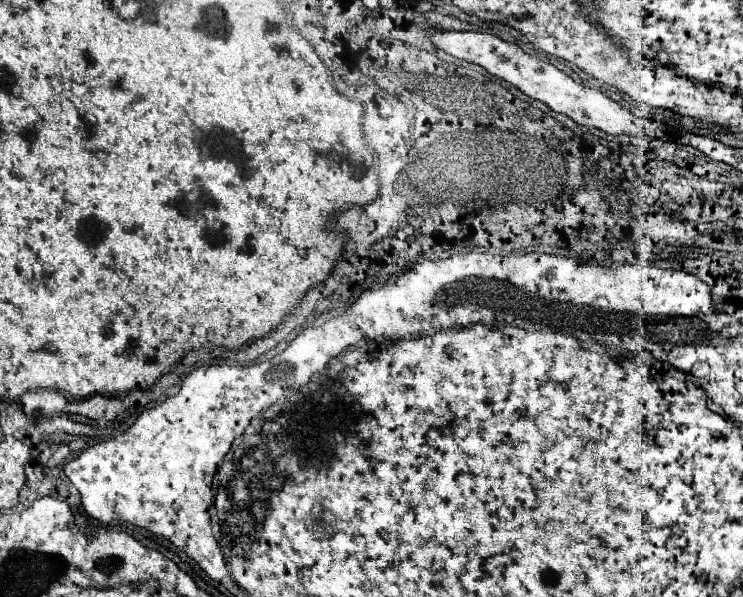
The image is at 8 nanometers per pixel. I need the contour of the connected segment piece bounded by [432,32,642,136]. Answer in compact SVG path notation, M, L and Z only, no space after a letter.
M434 32L432 42L436 48L442 48L444 52L452 54L454 58L482 66L488 74L492 74L500 80L506 80L508 84L512 84L520 92L524 92L526 96L544 102L554 112L570 116L576 124L592 126L592 128L598 128L598 130L602 130L606 134L614 134L614 136L616 134L638 134L636 126L642 124L640 118L632 116L626 108L622 108L620 104L610 100L606 94L574 82L570 76L560 72L554 64L526 54L520 46L516 46L512 42L504 42L498 36L484 34L484 32Z

